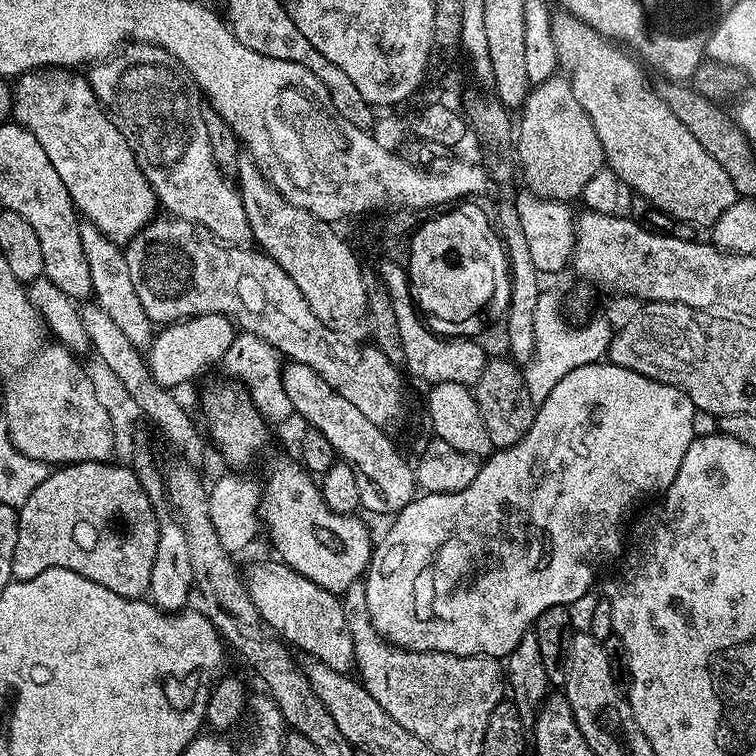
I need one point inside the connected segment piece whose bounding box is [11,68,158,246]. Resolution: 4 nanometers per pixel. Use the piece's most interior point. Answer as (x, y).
(106, 185)

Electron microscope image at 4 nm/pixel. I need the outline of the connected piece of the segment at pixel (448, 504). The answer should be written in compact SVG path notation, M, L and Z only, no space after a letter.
M599 362L578 366L571 370L546 400L536 410L536 420L526 430L526 434L517 444L503 450L493 451L480 464L480 473L466 486L466 490L458 490L454 494L417 495L400 512L395 513L390 532L386 534L372 549L372 560L362 583L366 590L366 610L370 614L370 622L384 640L394 646L405 648L411 652L445 652L455 656L491 656L507 658L522 642L522 638L533 631L536 620L546 610L554 606L569 606L578 598L593 591L592 583L596 580L596 571L600 564L608 564L619 552L626 548L626 525L629 523L628 511L632 503L640 495L652 496L662 494L678 478L678 470L682 466L682 458L686 458L686 450L690 450L693 440L698 435L695 428L698 413L694 402L678 386L663 384L657 380L646 378L634 370L626 370L611 362Z

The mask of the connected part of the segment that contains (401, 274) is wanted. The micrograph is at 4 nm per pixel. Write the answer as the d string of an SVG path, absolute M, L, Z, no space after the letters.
M385 259L383 263L384 265L379 265L378 268L379 276L384 280L394 304L395 317L398 318L398 329L402 336L402 347L405 351L404 364L407 371L409 373L412 371L420 380L428 380L429 385L456 382L475 386L486 363L482 346L472 338L471 340L447 340L444 336L435 336L423 324L425 321L412 299L412 285L408 283L405 265L395 264L389 259Z

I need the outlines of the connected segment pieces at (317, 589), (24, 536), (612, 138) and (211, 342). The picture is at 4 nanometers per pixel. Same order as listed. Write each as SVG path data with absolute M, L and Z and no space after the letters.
M276 558L271 559L250 565L248 572L246 568L242 576L249 590L250 601L254 602L258 614L286 645L309 652L309 657L330 666L330 670L351 673L356 663L354 638L350 638L350 626L346 626L341 597L330 590L322 590L322 586L298 574L298 570L289 564Z
M82 462L81 464L66 464L49 471L48 477L39 484L26 498L26 502L21 504L18 518L18 546L14 546L14 570L13 577L16 580L29 580L38 578L51 568L65 568L74 570L74 574L82 574L82 578L90 578L90 582L98 582L98 586L106 586L106 590L114 590L114 594L122 594L122 598L131 600L141 599L147 593L150 586L150 572L154 570L154 560L158 554L158 534L160 533L161 517L156 516L157 509L152 503L152 499L146 494L142 482L136 477L135 471L131 467L125 466L120 462Z
M553 11L552 33L560 68L572 83L572 93L574 98L578 98L578 106L586 110L598 134L598 142L602 142L605 165L612 169L621 185L625 189L633 188L631 191L635 195L644 196L655 208L660 208L676 220L700 230L711 229L713 222L726 214L726 210L730 210L730 206L734 206L738 199L734 182L730 182L730 174L726 174L726 170L722 170L722 166L718 166L718 162L714 162L714 158L706 154L702 142L698 142L698 138L694 138L694 134L690 134L690 130L686 130L682 122L678 122L674 110L666 106L659 91L648 85L648 80L644 77L645 69L631 55L628 57L618 49L621 47L569 12Z
M208 314L194 316L176 324L161 327L152 339L146 361L155 382L166 389L175 389L196 377L224 358L238 335L235 323L228 316Z

